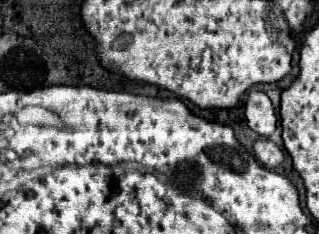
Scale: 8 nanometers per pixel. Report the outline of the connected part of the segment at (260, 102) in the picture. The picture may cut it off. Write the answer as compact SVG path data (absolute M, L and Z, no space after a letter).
M250 91L246 101L246 119L250 129L254 129L262 137L270 137L276 129L276 111L272 101L262 91Z

